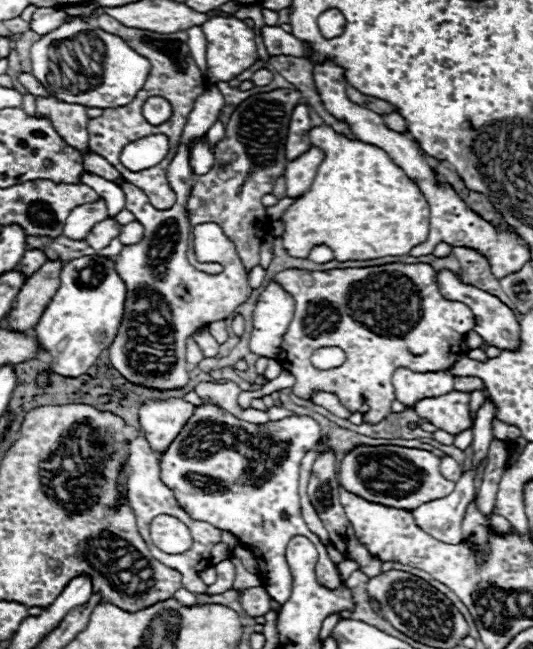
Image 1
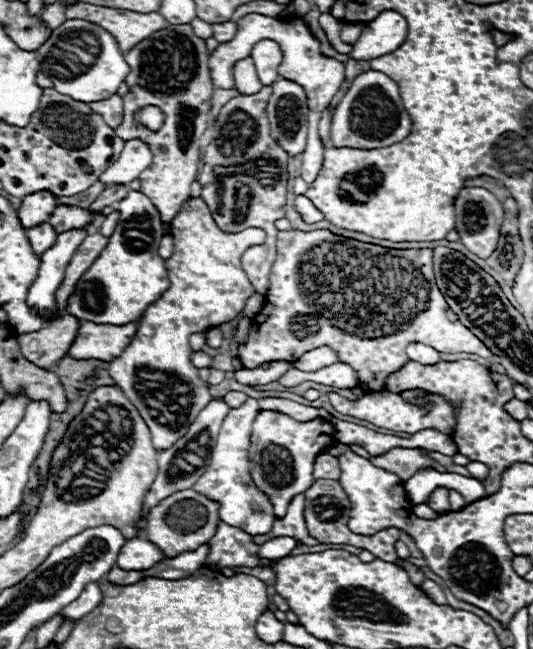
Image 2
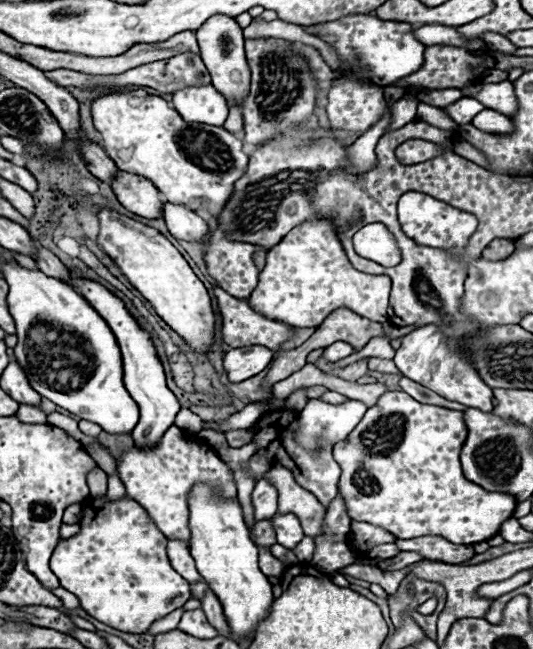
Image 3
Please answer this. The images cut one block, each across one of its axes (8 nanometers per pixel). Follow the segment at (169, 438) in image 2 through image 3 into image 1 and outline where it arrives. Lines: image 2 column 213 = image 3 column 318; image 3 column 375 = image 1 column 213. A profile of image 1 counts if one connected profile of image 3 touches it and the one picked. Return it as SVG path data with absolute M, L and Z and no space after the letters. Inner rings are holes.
M210 84L204 94L194 102L192 114L182 130L180 146L174 160L168 166L168 182L176 194L176 204L170 210L156 210L150 206L146 194L136 186L122 182L126 194L126 210L144 226L144 238L136 246L128 246L116 258L116 272L128 286L128 306L124 310L124 322L116 342L108 348L110 362L128 382L156 390L174 390L188 384L188 362L186 362L186 340L204 324L226 320L240 304L244 304L252 288L248 284L248 272L234 248L234 242L222 234L216 224L200 224L192 230L194 250L200 262L218 262L224 270L217 275L206 274L188 264L186 250L190 240L190 222L186 218L186 200L196 182L192 172L190 146L206 136L210 126L220 118L224 108L222 92ZM150 206L150 208L148 208Z

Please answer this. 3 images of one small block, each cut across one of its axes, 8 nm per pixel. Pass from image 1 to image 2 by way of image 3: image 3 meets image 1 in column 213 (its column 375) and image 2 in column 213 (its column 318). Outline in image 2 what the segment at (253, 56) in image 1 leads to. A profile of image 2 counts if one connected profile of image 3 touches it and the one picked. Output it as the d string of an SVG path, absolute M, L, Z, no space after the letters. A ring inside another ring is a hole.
M218 22L218 24L212 26L212 30L214 30L212 36L220 44L224 44L224 42L230 42L234 38L234 34L236 34L236 22Z

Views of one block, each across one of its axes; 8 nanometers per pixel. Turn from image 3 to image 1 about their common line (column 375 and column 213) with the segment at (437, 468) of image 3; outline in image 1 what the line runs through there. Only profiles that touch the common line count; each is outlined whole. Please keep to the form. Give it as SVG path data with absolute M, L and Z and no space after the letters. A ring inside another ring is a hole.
M204 404L160 456L160 476L170 486L178 502L196 520L214 524L238 536L246 546L254 548L258 574L266 592L278 604L292 594L292 572L284 560L284 548L294 536L306 536L318 550L316 578L324 588L340 586L338 566L326 554L326 546L312 534L302 520L298 476L300 462L308 450L316 446L320 426L310 416L290 416L268 424L250 424L238 420L230 412ZM286 514L286 518L282 518Z

